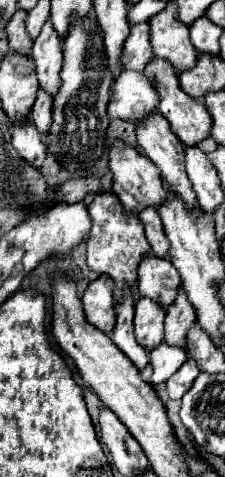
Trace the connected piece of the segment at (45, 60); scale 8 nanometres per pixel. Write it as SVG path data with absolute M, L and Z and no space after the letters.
M49 20L43 26L39 38L35 38L31 58L37 66L35 72L37 72L41 90L47 92L49 96L55 96L61 86L59 72L63 68L63 48L61 48L61 38L57 36Z

